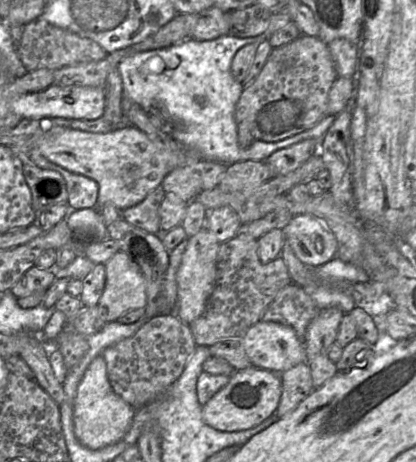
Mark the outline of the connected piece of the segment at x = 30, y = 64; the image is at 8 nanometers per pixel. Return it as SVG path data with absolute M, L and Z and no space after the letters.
M42 18L32 20L23 26L16 52L27 72L39 69L56 70L64 66L72 66L79 63L96 62L104 59L108 55L92 39L52 25Z

